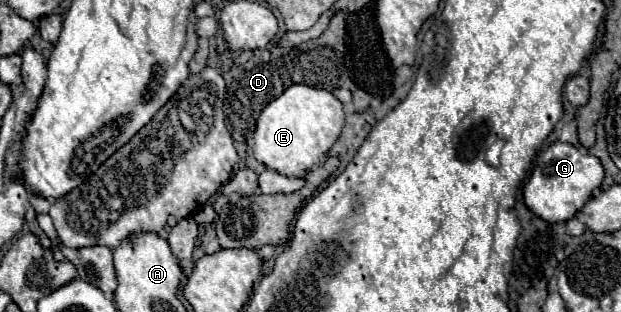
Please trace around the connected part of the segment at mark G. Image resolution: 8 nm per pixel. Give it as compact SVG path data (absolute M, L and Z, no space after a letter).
M555 142L545 152L541 152L535 160L535 170L531 172L531 178L523 186L523 202L535 216L539 216L545 222L567 222L575 216L575 210L591 198L591 192L601 186L603 182L603 166L599 158L591 154L583 154L573 144Z

